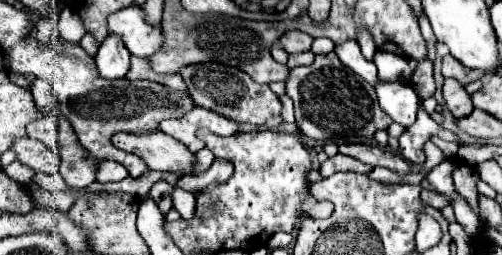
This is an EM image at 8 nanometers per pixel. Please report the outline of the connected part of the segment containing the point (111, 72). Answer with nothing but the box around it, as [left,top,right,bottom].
[96,35,130,79]

